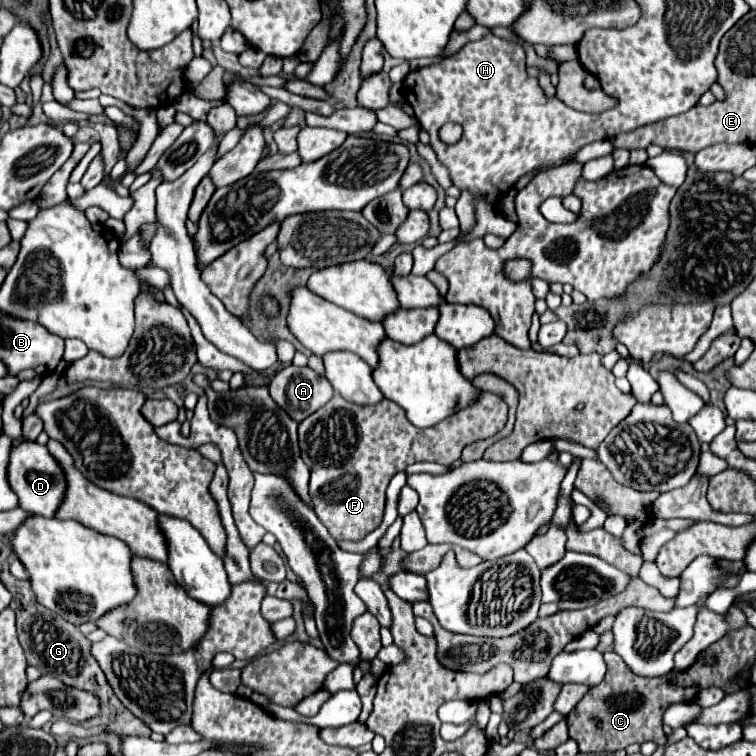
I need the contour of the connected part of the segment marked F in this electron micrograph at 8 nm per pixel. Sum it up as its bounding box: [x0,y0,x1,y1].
[299,392,507,542]

